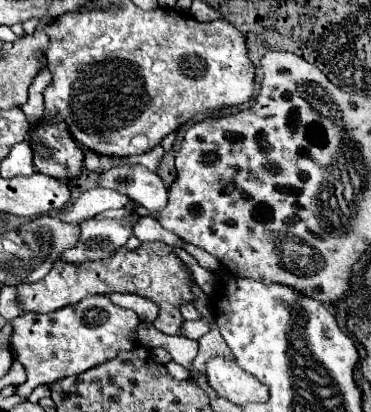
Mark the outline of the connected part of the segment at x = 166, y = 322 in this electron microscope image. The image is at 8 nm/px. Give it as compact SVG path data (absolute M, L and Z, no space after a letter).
M142 242L138 250L118 248L108 258L80 264L58 260L42 280L18 286L20 304L32 312L54 312L58 308L80 302L88 294L112 294L112 292L132 292L156 302L160 308L160 316L154 320L154 326L160 332L172 336L178 336L182 328L184 318L180 316L180 306L186 302L194 302L190 274L184 268L184 262L176 256L174 248L164 242Z

